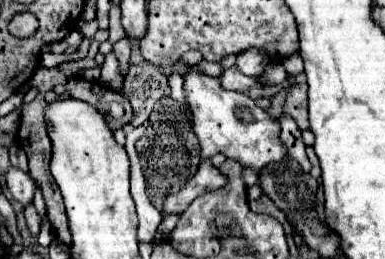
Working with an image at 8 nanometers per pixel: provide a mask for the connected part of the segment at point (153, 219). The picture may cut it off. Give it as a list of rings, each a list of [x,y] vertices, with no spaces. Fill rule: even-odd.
[[[147,120],[140,127],[134,127],[132,131],[128,131],[126,133],[126,145],[124,145],[124,149],[130,157],[130,187],[132,187],[132,197],[134,197],[136,209],[138,209],[138,243],[154,243],[156,229],[162,221],[162,213],[158,209],[154,209],[146,197],[144,175],[142,175],[140,159],[138,159],[138,153],[134,147],[136,139],[144,133],[144,129],[149,125],[150,122]]]

